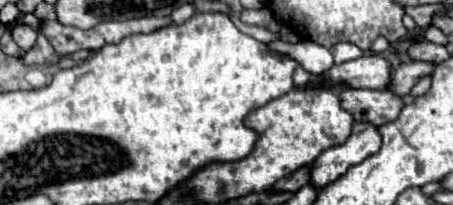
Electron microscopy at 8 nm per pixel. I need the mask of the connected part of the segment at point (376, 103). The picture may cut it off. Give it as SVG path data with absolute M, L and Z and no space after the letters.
M344 88L338 92L340 106L354 116L356 122L370 122L382 126L398 118L402 110L402 98L390 90L354 90Z

